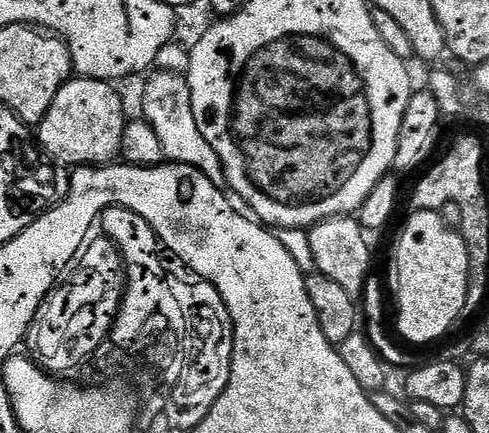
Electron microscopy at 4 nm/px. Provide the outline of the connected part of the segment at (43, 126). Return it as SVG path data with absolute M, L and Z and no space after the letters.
M74 76L56 92L52 108L36 127L36 141L51 159L71 162L74 168L110 164L122 153L127 121L120 96L116 96L111 83Z

